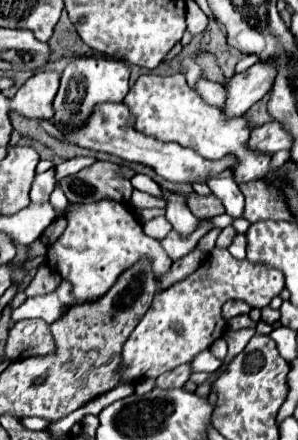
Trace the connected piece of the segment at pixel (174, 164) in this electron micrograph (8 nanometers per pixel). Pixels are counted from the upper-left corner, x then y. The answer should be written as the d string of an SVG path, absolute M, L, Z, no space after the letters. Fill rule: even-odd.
M106 102L106 104L98 104L94 114L88 118L88 122L84 124L82 130L74 130L68 132L66 138L72 144L78 144L82 148L90 148L90 150L100 150L100 152L108 152L114 154L126 162L140 162L146 166L152 166L156 170L158 176L170 180L170 182L208 182L210 178L216 178L220 172L232 168L232 162L236 158L220 158L216 162L200 158L194 150L182 148L180 144L172 142L172 144L164 144L152 136L140 134L132 128L132 116L128 114L128 108L124 102L114 104L114 102Z

